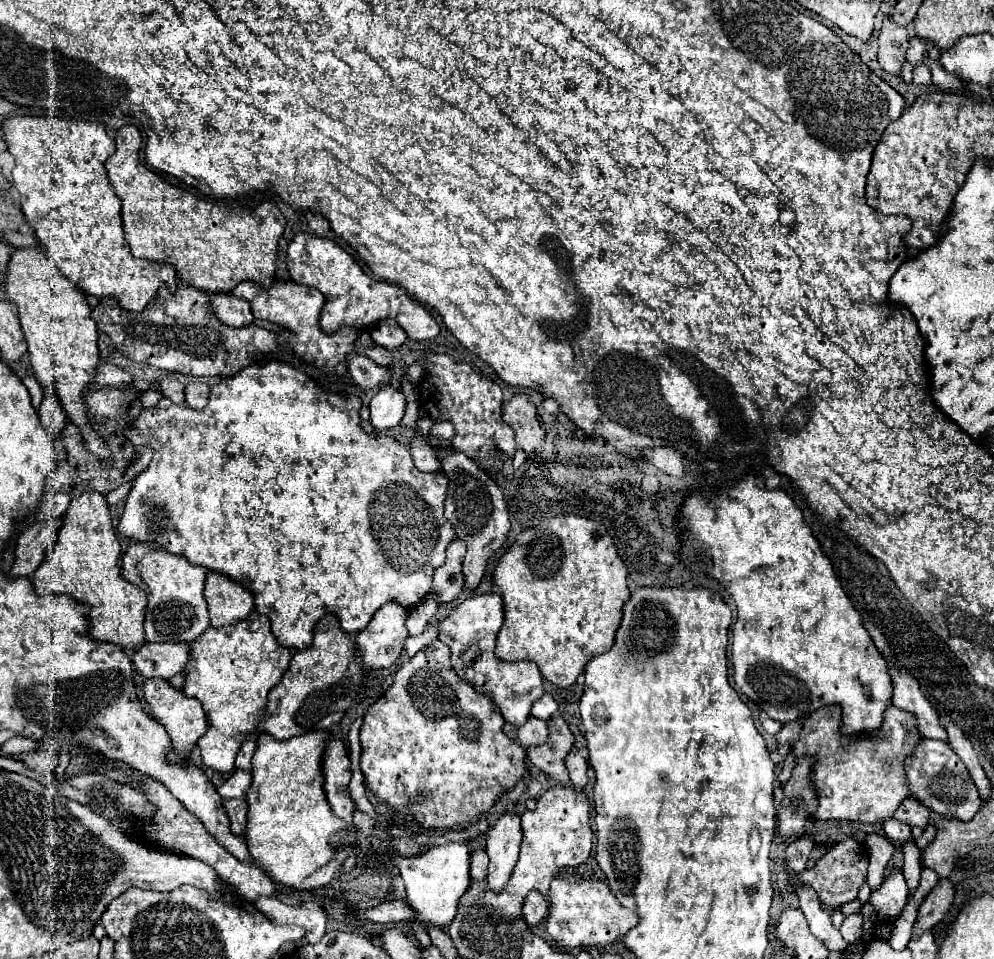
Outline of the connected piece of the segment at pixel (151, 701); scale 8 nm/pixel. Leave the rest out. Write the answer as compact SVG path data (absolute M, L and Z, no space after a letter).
M146 679L140 685L140 693L142 693L142 697L148 705L148 715L156 723L160 723L170 737L168 761L174 763L174 765L180 765L180 763L188 761L196 741L206 733L206 727L208 727L208 721L204 719L204 711L200 707L200 703L196 699L188 699L178 689L172 689L166 679Z

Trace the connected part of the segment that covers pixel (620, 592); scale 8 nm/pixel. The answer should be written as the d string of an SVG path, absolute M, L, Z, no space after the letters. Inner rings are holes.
M560 515L556 519L548 521L548 529L528 529L522 535L518 535L516 543L510 547L510 551L498 561L496 565L496 573L494 573L494 583L500 587L502 591L502 599L504 599L504 625L498 633L498 641L496 641L496 657L502 661L534 661L542 673L544 679L548 679L550 683L558 685L558 687L570 687L576 683L578 675L584 671L584 665L602 653L608 653L608 649L612 649L614 645L614 635L616 629L620 627L622 621L622 607L624 603L630 599L630 591L628 591L628 571L626 565L622 563L622 559L616 553L616 545L612 541L612 537L608 535L606 527L592 521L592 519L584 519L578 515Z

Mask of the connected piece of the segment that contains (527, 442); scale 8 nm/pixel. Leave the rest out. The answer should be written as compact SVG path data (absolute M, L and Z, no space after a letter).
M526 393L514 395L504 403L504 421L516 433L516 445L526 455L536 453L544 443L544 429L540 427L534 403Z

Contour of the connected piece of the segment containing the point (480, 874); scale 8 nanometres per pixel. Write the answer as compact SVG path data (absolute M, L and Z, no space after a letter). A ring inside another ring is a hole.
M478 849L470 855L470 877L474 881L484 881L488 875L488 855L484 849Z

